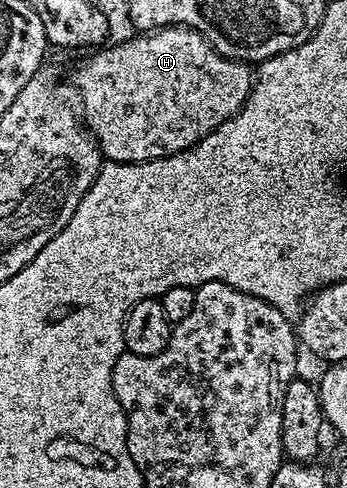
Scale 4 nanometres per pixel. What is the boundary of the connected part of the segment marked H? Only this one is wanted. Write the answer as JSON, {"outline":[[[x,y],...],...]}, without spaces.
{"outline":[[[172,26],[170,28],[160,28],[156,31],[149,32],[146,34],[135,34],[135,37],[132,40],[123,40],[120,44],[115,44],[112,48],[107,48],[108,46],[103,46],[98,49],[94,53],[96,54],[92,60],[87,60],[84,62],[83,65],[80,66],[79,69],[75,72],[75,84],[79,87],[79,96],[83,99],[83,112],[81,108],[81,116],[82,119],[85,121],[86,127],[89,129],[92,136],[95,138],[95,143],[99,145],[99,151],[103,153],[104,157],[108,161],[117,163],[117,164],[144,164],[147,160],[160,160],[161,158],[165,158],[166,156],[172,156],[173,154],[177,154],[178,152],[183,152],[186,148],[192,148],[193,145],[198,144],[201,138],[205,138],[205,134],[209,134],[214,130],[217,126],[221,126],[221,122],[225,122],[229,118],[233,118],[236,114],[243,109],[243,103],[247,101],[249,98],[249,94],[251,93],[251,86],[253,83],[253,72],[244,61],[242,60],[230,60],[228,56],[223,56],[218,52],[218,50],[210,44],[207,40],[207,37],[202,36],[201,33],[193,31],[191,28],[185,28],[182,26]]]}

